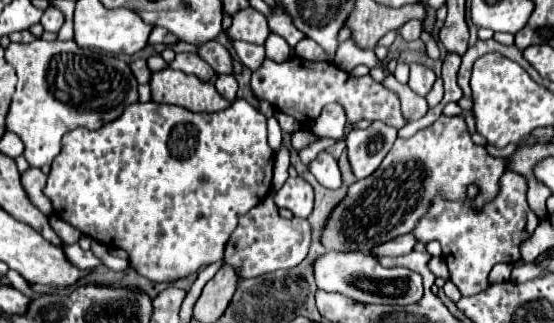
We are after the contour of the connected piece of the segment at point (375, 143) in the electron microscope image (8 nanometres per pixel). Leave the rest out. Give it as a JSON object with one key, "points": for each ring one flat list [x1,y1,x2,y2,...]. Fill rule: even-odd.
{"points":[[373,122,365,130,353,130,347,136,347,160,353,170,353,176,371,176,391,150,395,138,397,128,391,128,383,122]]}

